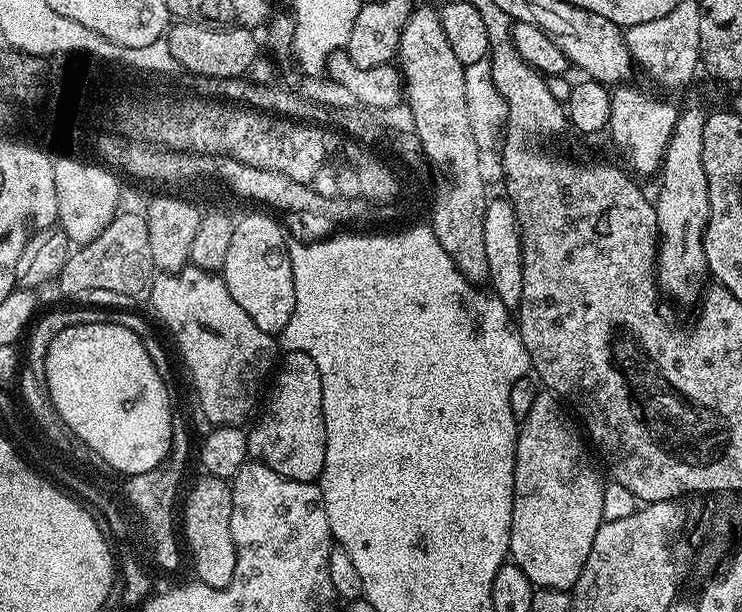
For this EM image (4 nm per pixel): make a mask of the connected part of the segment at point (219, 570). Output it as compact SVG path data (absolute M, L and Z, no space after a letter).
M207 474L201 475L201 480L193 486L188 492L188 497L186 495L182 500L182 510L184 506L184 522L182 518L182 540L186 545L188 543L188 548L192 551L192 568L196 571L195 579L201 584L210 586L211 588L225 588L230 586L230 582L234 578L234 570L236 569L236 547L234 546L234 534L230 534L230 516L232 514L232 486L231 483L223 476L209 476Z

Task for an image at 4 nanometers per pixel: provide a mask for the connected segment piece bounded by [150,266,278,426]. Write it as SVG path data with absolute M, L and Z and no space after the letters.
M193 266L182 268L179 272L160 272L152 287L150 307L168 327L169 334L180 343L180 356L192 375L192 384L200 395L200 408L209 420L209 425L243 425L243 420L247 421L253 415L252 407L260 396L260 387L264 379L266 384L278 360L278 344L273 333L263 332L254 326L250 314L246 314L246 310L242 310L242 306L230 298L230 290L226 290L223 275Z

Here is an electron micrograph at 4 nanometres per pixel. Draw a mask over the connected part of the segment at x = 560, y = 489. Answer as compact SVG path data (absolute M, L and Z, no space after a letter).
M540 390L530 414L519 421L514 514L508 550L511 563L518 565L536 588L568 590L575 585L578 574L582 574L582 566L586 566L590 546L594 546L594 534L598 534L606 513L604 484L595 466L588 461L585 441L577 425L568 421L563 407L556 393Z

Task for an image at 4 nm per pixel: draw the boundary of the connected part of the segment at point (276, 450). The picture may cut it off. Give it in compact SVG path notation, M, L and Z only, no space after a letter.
M284 352L271 384L272 393L264 413L257 415L251 421L252 428L247 429L249 457L270 466L270 470L282 474L282 478L315 484L326 462L326 422L322 414L322 378L318 366L314 366L310 354Z

